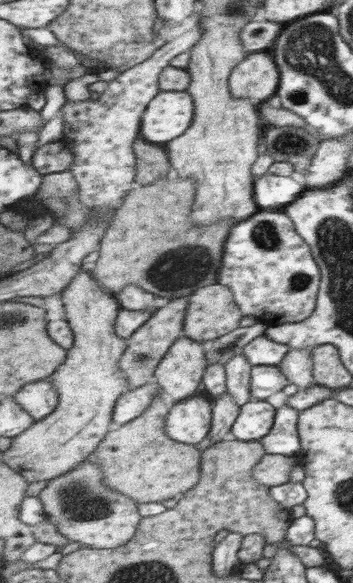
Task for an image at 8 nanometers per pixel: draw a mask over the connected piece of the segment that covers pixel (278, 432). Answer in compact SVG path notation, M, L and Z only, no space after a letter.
M287 401L276 411L273 429L261 439L264 448L269 454L299 455L302 450L302 440L298 432L300 411L287 404Z

